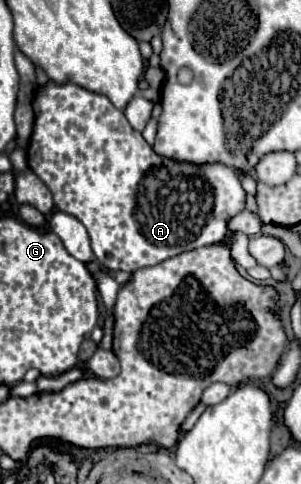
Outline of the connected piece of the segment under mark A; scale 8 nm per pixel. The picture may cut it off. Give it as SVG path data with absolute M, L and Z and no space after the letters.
M48 81L44 87L38 87L34 99L32 99L32 109L34 109L34 129L32 129L32 137L30 137L30 145L26 151L26 159L28 159L28 167L46 183L46 187L52 191L54 195L54 205L58 211L68 213L72 217L76 217L88 231L90 239L92 239L92 251L96 255L96 261L108 269L108 271L126 271L126 273L134 273L136 269L142 267L152 267L158 265L182 251L190 251L196 247L204 247L204 245L214 245L220 243L226 237L226 223L232 215L240 213L244 209L244 199L246 199L246 191L240 185L238 173L234 169L230 169L228 165L222 163L206 163L206 165L194 165L194 163L182 163L182 161L174 161L168 157L162 157L158 153L154 153L154 149L144 141L140 131L130 129L130 123L126 121L126 115L116 109L108 97L92 93L82 89L80 85L74 83L64 83L58 85L54 81Z

